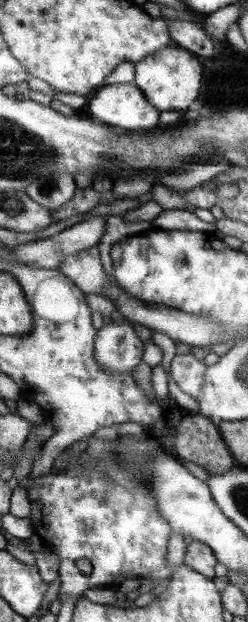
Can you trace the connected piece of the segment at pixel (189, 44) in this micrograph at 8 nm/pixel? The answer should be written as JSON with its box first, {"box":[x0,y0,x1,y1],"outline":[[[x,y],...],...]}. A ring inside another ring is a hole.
{"box":[165,18,217,58],"outline":[[[165,18],[169,24],[169,33],[173,37],[173,44],[194,52],[195,55],[210,58],[214,55],[217,45],[196,23],[180,20],[179,18]]]}

